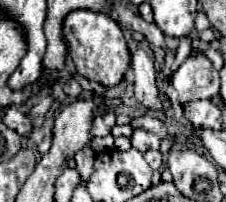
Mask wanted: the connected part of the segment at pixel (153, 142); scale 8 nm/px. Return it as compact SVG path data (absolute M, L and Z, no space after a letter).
M135 129L133 137L131 137L131 145L135 149L139 149L141 153L145 153L149 149L159 149L159 143L161 143L161 139L155 137L155 133L149 133L143 129Z

